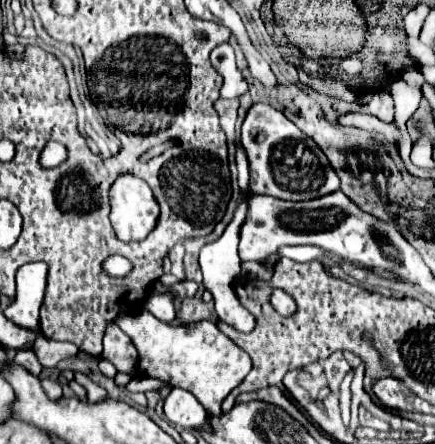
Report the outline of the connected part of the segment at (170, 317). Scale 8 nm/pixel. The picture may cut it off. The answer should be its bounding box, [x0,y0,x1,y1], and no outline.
[143,293,176,322]

